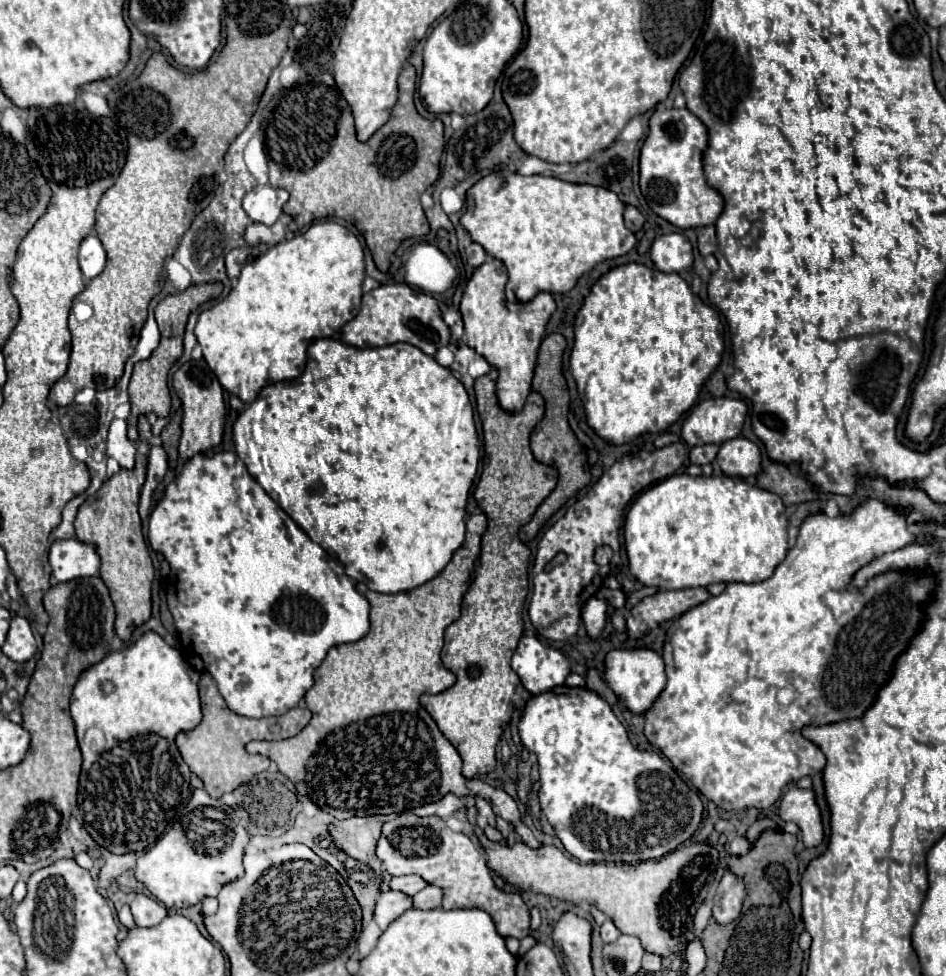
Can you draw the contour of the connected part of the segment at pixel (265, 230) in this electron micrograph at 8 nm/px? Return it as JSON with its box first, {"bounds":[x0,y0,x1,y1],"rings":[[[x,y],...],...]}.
{"bounds":[244,223,278,245],"rings":[[[252,223],[248,229],[246,229],[246,235],[244,235],[246,243],[248,245],[260,245],[260,243],[268,243],[268,245],[274,245],[278,243],[278,235],[274,235],[272,227],[268,225],[262,225],[262,223]]]}

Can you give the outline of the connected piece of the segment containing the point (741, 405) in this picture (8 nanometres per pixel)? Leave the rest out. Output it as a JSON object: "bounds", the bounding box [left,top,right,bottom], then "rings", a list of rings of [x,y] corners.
{"bounds":[682,397,748,447],"rings":[[[728,397],[704,399],[702,403],[698,403],[694,407],[694,411],[684,421],[684,425],[682,425],[682,439],[690,447],[694,447],[694,445],[708,445],[708,443],[722,445],[722,441],[730,441],[730,439],[740,435],[746,411],[748,411],[748,405],[744,401],[740,401],[740,399],[728,399]]]}

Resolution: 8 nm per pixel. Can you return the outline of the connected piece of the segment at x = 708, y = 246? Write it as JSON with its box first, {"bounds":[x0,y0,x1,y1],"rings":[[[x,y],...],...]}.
{"bounds":[696,227,716,257],"rings":[[[698,227],[696,229],[698,233],[698,251],[702,257],[706,255],[712,255],[716,251],[716,231],[714,227]]]}

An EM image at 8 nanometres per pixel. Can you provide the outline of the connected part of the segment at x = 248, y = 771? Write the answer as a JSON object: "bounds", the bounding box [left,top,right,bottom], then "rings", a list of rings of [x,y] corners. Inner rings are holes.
{"bounds":[176,673,312,799],"rings":[[[202,673],[200,677],[200,699],[202,699],[202,713],[204,713],[202,723],[192,731],[178,733],[176,745],[178,745],[182,759],[190,767],[190,771],[202,779],[204,789],[210,793],[210,797],[216,797],[216,799],[220,799],[224,793],[234,791],[238,785],[248,783],[256,773],[262,773],[268,769],[268,765],[264,765],[264,757],[246,753],[244,745],[248,741],[294,737],[308,725],[312,717],[310,709],[306,707],[294,707],[280,717],[248,719],[248,717],[236,715],[226,707],[210,673]]]}

